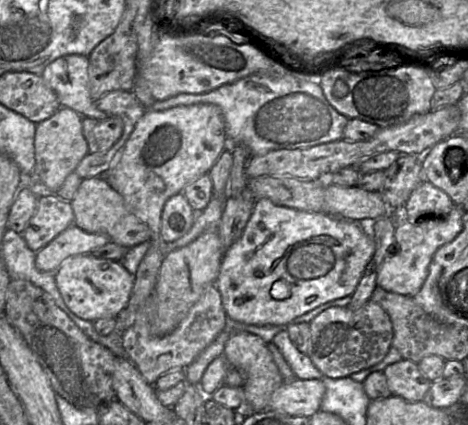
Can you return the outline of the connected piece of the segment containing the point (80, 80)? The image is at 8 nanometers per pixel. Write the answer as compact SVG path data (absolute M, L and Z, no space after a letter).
M68 54L56 58L41 74L56 93L61 107L68 107L82 117L104 120L109 115L99 110L89 92L89 59L85 55Z

